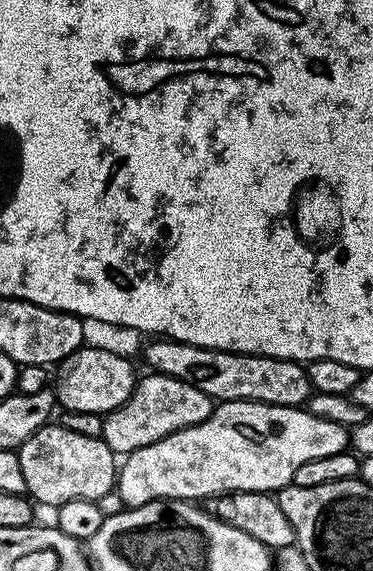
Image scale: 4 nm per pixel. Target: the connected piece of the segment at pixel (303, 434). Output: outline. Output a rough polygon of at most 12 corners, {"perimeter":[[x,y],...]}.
{"perimeter":[[220,403],[122,461],[128,508],[278,493],[349,428],[303,406]]}

